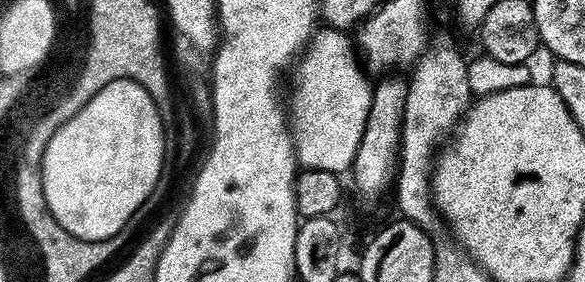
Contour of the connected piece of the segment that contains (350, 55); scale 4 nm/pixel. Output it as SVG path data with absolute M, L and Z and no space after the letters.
M327 26L326 31L323 29L315 30L313 39L306 44L305 51L302 52L300 58L297 60L294 71L294 88L290 91L290 103L288 99L288 126L292 132L292 138L294 140L294 157L295 160L303 168L311 167L312 169L324 169L325 171L332 171L335 173L343 173L342 171L349 172L354 166L354 158L356 157L356 149L360 149L360 137L364 133L366 128L366 122L368 121L368 115L370 113L370 106L372 105L372 97L374 96L374 87L372 86L371 76L364 70L363 64L360 62L359 52L356 50L355 44L352 42L345 30Z

